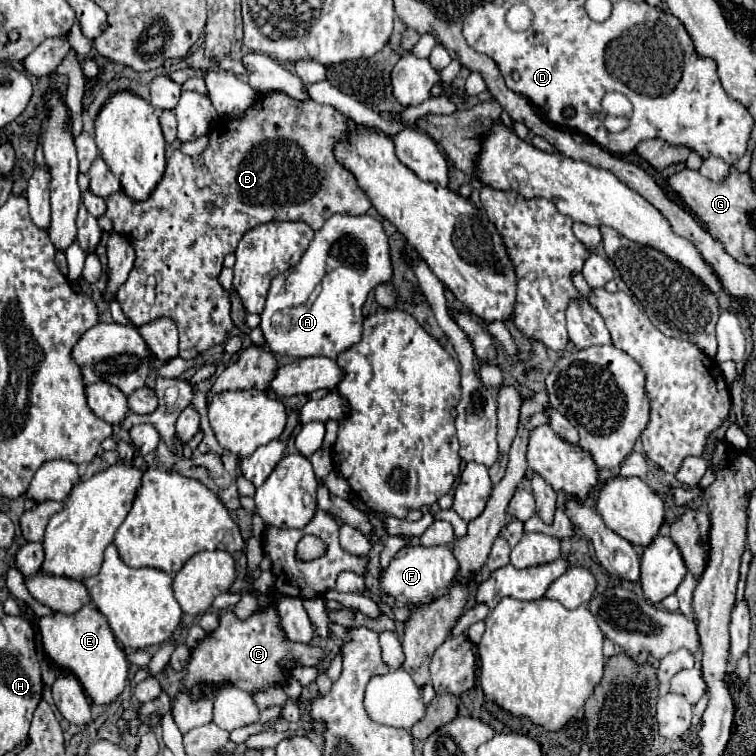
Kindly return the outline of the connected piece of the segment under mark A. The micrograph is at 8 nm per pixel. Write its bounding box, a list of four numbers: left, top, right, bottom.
[260,214,392,360]

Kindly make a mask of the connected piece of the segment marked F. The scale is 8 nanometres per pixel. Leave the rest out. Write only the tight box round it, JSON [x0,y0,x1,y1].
[380,546,460,604]

